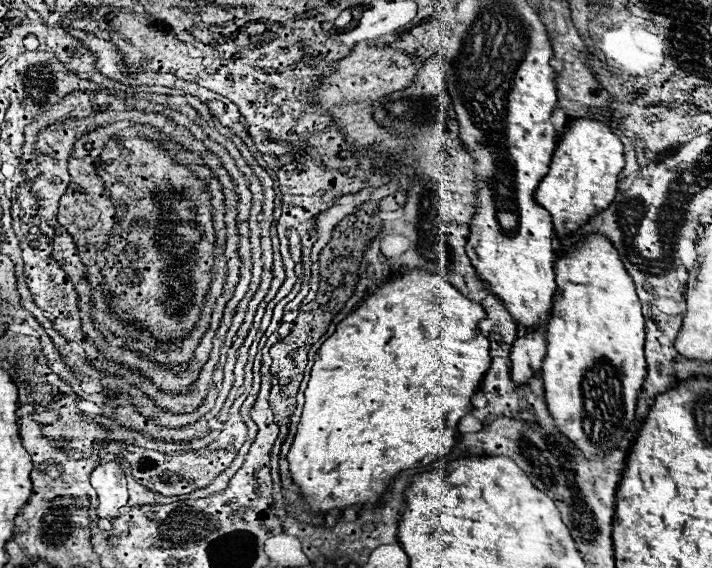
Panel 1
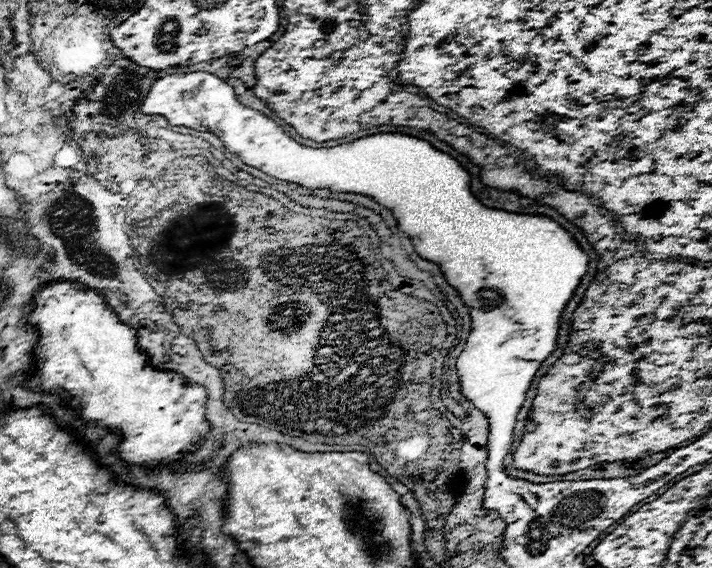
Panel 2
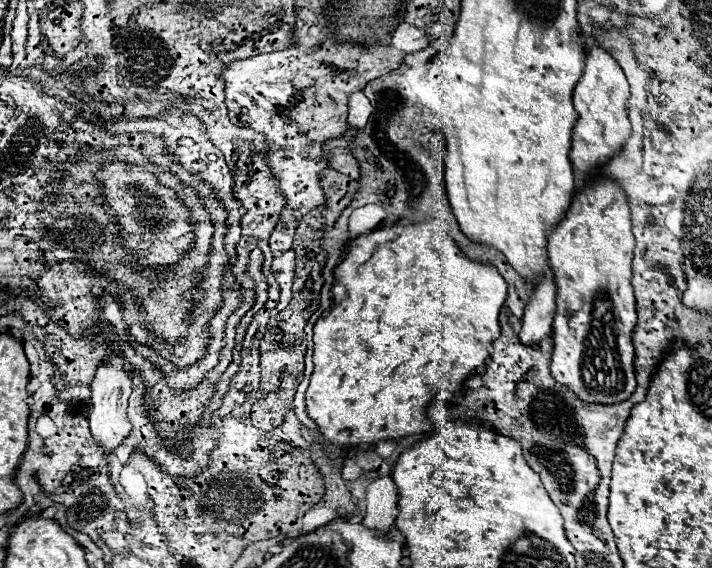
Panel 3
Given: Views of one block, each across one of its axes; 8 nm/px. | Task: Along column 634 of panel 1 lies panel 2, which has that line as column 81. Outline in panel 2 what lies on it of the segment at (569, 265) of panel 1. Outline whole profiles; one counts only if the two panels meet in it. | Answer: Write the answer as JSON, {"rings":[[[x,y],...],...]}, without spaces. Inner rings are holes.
{"rings":[[[56,282],[38,294],[28,322],[40,334],[36,348],[38,370],[30,378],[30,386],[34,390],[62,388],[62,394],[72,402],[72,406],[82,410],[86,420],[122,432],[118,452],[126,462],[146,466],[174,462],[208,432],[208,422],[204,418],[204,388],[186,386],[180,376],[150,368],[146,364],[146,356],[136,350],[136,332],[118,322],[116,314],[106,308],[102,296],[96,290],[82,292],[78,284]]]}

